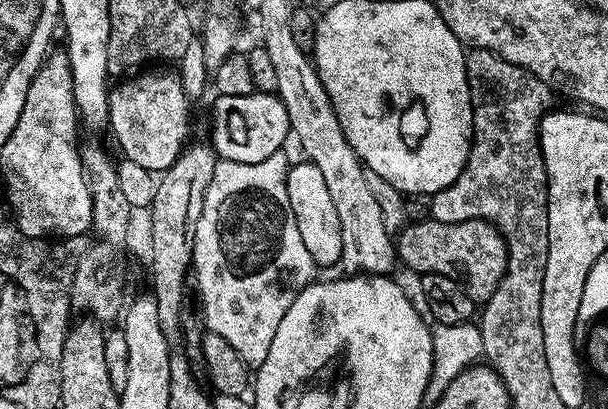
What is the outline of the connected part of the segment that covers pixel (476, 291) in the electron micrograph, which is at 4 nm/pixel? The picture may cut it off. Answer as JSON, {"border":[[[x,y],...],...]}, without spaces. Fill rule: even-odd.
{"border":[[[425,217],[419,223],[407,222],[396,235],[396,255],[406,267],[424,275],[452,275],[468,284],[475,300],[492,297],[502,274],[506,272],[506,239],[497,227],[485,219],[469,219],[459,223],[441,223],[433,217]]]}

